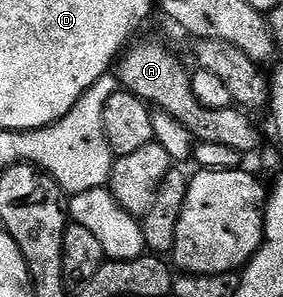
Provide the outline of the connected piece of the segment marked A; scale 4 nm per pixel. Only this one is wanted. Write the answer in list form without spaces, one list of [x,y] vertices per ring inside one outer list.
[[[135,42],[125,48],[124,54],[116,63],[116,78],[125,90],[149,103],[151,108],[160,109],[170,114],[190,131],[198,143],[208,145],[224,145],[227,149],[236,149],[242,156],[249,156],[249,151],[257,152],[258,131],[245,110],[237,106],[228,109],[208,109],[196,101],[196,93],[192,93],[190,84],[191,72],[169,51],[158,43]]]

